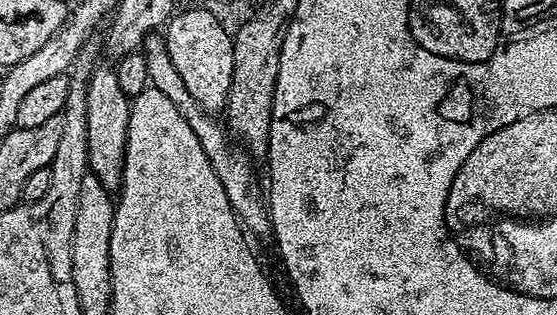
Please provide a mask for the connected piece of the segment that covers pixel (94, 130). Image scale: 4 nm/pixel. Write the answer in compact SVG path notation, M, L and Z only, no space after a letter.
M104 64L93 71L87 90L87 152L91 172L111 192L120 191L125 167L125 149L129 135L130 95L119 88L116 69L109 70Z

